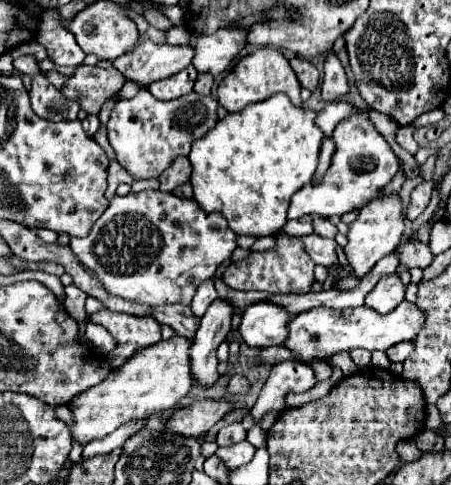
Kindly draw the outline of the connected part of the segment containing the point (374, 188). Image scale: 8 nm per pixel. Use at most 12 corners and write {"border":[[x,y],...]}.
{"border":[[363,115],[333,131],[321,183],[293,195],[289,219],[341,216],[381,195],[397,155]]}

